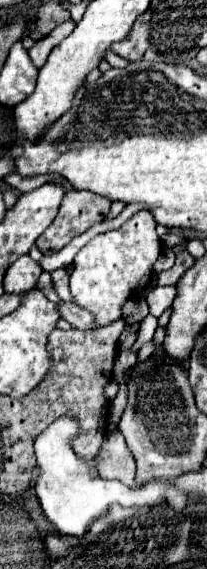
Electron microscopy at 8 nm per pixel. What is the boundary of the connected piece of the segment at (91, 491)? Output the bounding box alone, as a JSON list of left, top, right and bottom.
[35,416,165,538]

